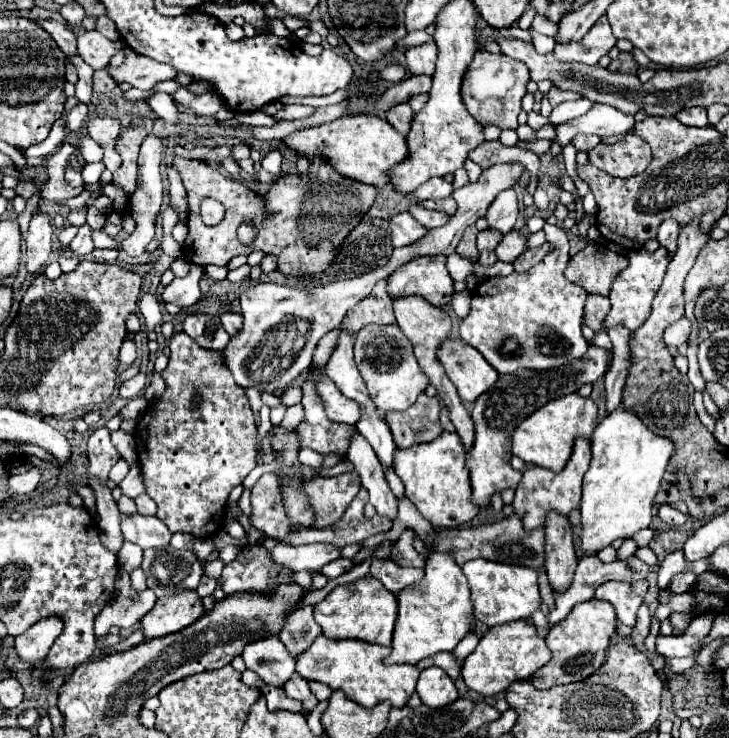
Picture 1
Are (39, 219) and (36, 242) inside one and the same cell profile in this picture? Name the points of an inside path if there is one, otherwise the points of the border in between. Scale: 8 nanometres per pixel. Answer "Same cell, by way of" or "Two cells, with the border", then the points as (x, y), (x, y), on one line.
Same cell, by way of (38, 231)

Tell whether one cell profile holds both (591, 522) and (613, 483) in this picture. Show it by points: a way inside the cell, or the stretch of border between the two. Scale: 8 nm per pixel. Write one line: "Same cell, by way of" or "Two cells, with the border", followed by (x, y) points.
Same cell, by way of (591, 507)

